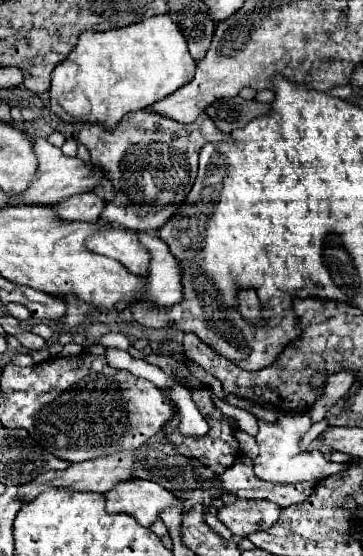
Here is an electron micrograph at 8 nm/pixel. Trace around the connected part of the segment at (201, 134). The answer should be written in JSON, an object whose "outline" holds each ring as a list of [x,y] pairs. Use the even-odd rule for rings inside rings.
{"outline":[[[138,110],[126,114],[116,130],[102,128],[102,174],[112,182],[116,192],[114,200],[106,202],[102,220],[130,230],[160,230],[192,190],[200,148],[214,140],[230,140],[230,136],[216,130],[206,114],[200,114],[192,124],[180,124],[158,112]],[[182,128],[188,130],[188,136],[182,136],[180,146],[176,146],[176,136]]]}

